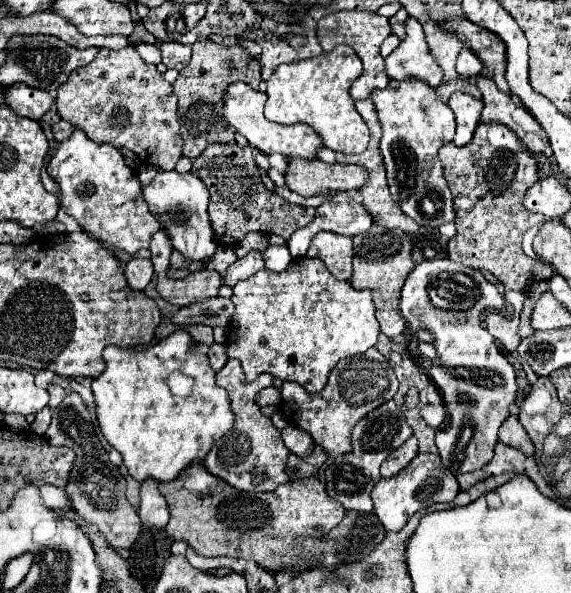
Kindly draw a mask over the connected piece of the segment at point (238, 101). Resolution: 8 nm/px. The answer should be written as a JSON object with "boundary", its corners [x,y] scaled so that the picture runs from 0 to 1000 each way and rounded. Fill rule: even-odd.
{"boundary":[[[419,137],[419,140],[405,140],[398,147],[394,167],[391,167],[391,187],[394,187],[394,201],[415,218],[415,224],[422,224],[440,248],[457,251],[464,261],[475,258],[492,258],[499,265],[527,265],[527,268],[552,268],[555,251],[562,248],[559,231],[552,228],[552,221],[534,211],[534,207],[520,207],[510,214],[489,211],[489,207],[475,207],[464,201],[461,194],[461,180],[464,180],[464,157],[440,150],[433,140]]]}

